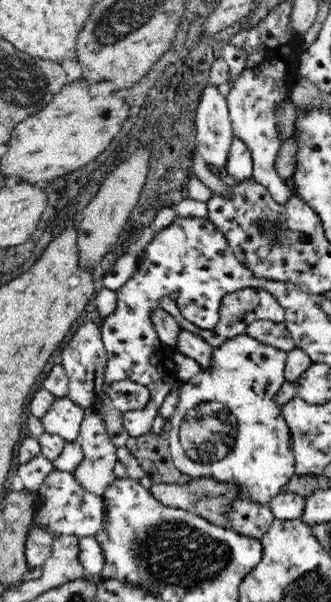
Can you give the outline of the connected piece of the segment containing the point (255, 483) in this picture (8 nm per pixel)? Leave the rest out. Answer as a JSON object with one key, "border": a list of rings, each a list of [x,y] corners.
{"border":[[[240,334],[237,337],[230,338],[230,340],[226,340],[226,342],[222,342],[218,348],[212,348],[210,368],[208,370],[201,370],[198,374],[194,375],[194,378],[182,384],[179,388],[179,399],[176,410],[170,418],[171,427],[169,428],[167,439],[174,466],[178,468],[180,473],[187,474],[190,478],[211,478],[212,480],[229,482],[235,486],[232,492],[234,495],[246,494],[254,502],[258,502],[258,504],[269,504],[274,496],[281,493],[280,490],[290,482],[290,478],[295,474],[293,441],[290,441],[291,430],[286,419],[282,416],[281,406],[278,406],[275,401],[276,393],[285,381],[286,357],[286,351],[262,343],[248,334]]]}

